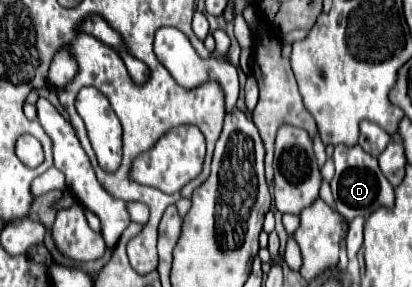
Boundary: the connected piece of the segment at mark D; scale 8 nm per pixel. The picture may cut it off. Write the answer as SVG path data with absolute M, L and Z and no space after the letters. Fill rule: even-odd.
M359 144L335 146L333 162L335 162L335 176L331 180L331 190L333 190L333 198L337 202L337 210L345 220L353 220L355 216L369 218L369 214L373 214L377 208L393 206L395 194L393 194L389 180L379 170L377 158L367 154Z

